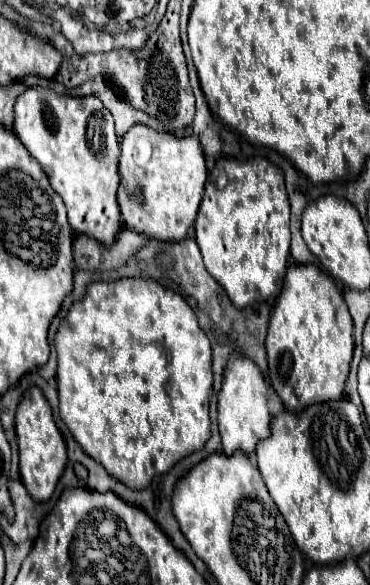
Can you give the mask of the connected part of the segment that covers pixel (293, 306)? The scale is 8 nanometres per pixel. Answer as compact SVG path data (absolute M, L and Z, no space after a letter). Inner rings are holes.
M288 266L282 292L270 314L266 350L270 384L290 412L342 396L354 352L352 316L334 280L318 266Z

